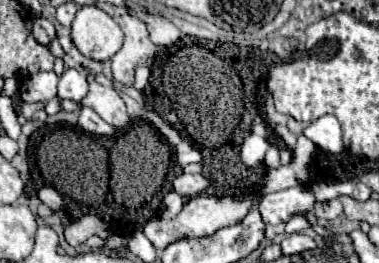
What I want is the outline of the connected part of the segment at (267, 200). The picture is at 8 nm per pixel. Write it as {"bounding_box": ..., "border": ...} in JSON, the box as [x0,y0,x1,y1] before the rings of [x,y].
{"bounding_box":[260,185,314,223],"border":[[[300,185],[290,191],[278,191],[264,195],[260,201],[260,213],[266,223],[286,223],[294,215],[306,215],[312,211],[314,205],[314,195],[308,187]]]}

